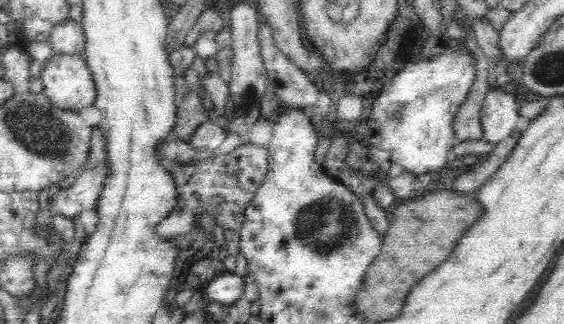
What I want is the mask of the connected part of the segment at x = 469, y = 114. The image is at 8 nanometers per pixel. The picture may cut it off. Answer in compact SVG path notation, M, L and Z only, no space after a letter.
M468 24L464 25L467 36L463 39L463 46L473 54L476 63L476 77L470 95L463 101L457 115L453 130L456 143L481 140L483 127L481 126L481 111L484 105L485 96L490 91L488 87L488 74L492 62L487 60L483 50L479 48L473 31L468 33Z

